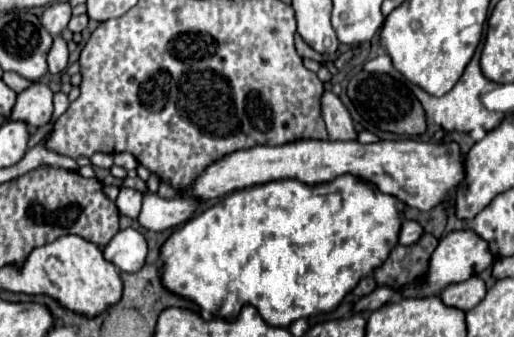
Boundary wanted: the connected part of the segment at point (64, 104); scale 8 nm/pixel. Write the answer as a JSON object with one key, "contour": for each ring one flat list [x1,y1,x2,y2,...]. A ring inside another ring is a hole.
{"contour":[[59,91,55,93,55,99,53,99,53,117,51,117,51,123,55,123,69,107,68,95]]}

